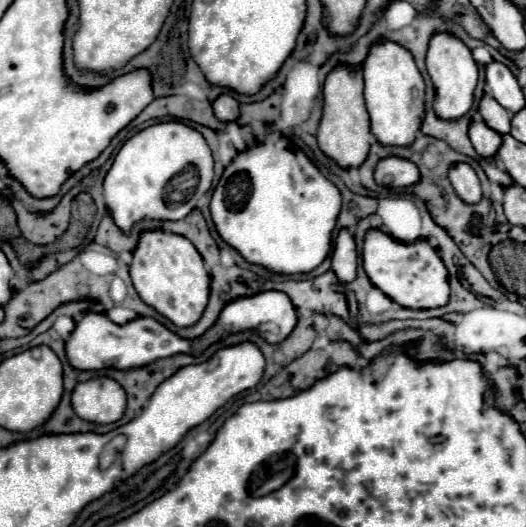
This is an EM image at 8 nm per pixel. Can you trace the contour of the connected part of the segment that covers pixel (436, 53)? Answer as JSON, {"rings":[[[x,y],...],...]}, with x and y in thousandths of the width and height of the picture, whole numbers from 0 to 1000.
{"rings":[[[827,61],[812,95],[812,137],[827,163],[823,205],[835,224],[857,228],[892,213],[899,201],[899,171],[907,163],[907,118],[895,106],[895,95],[880,76],[854,61]]]}

